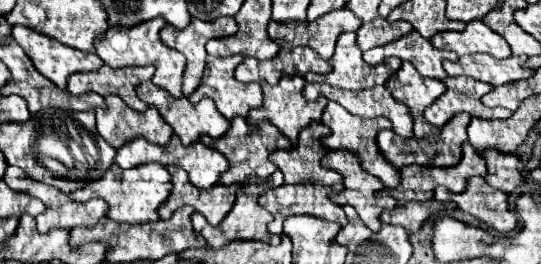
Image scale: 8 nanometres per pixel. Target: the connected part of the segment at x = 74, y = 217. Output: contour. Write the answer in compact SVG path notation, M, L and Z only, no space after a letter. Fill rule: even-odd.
M53 188L53 190L55 190L55 194L51 196L53 200L43 202L47 210L35 218L37 230L41 234L55 228L55 224L59 224L59 226L73 224L73 228L75 226L91 228L99 222L99 218L105 216L105 210L107 210L105 200L93 198L89 202L75 202L75 200L69 200L61 190L57 190L57 188Z

